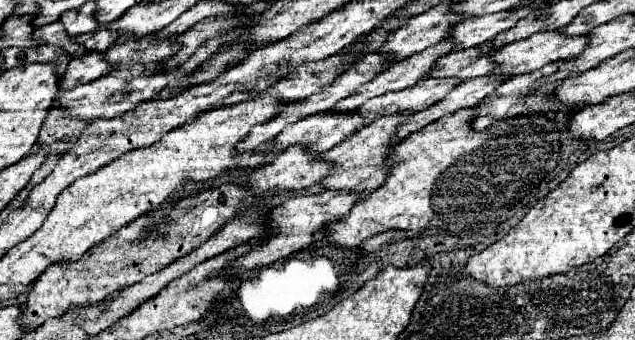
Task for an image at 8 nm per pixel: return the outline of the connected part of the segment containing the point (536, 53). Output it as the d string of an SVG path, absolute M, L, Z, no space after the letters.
M537 32L525 40L517 40L517 42L511 42L511 44L505 44L503 48L499 48L495 54L493 54L493 60L495 60L495 70L493 74L497 72L505 72L505 76L517 76L517 74L529 74L533 70L539 70L543 68L545 64L551 64L551 62L557 62L557 60L569 60L569 58L575 58L583 52L583 48L587 46L587 36L563 36L561 32Z

